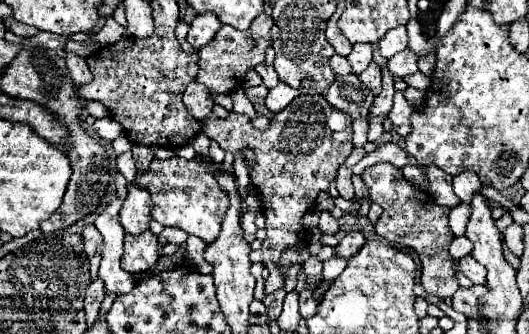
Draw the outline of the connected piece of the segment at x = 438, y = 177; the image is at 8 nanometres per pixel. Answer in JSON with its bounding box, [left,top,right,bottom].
[424,164,460,208]

